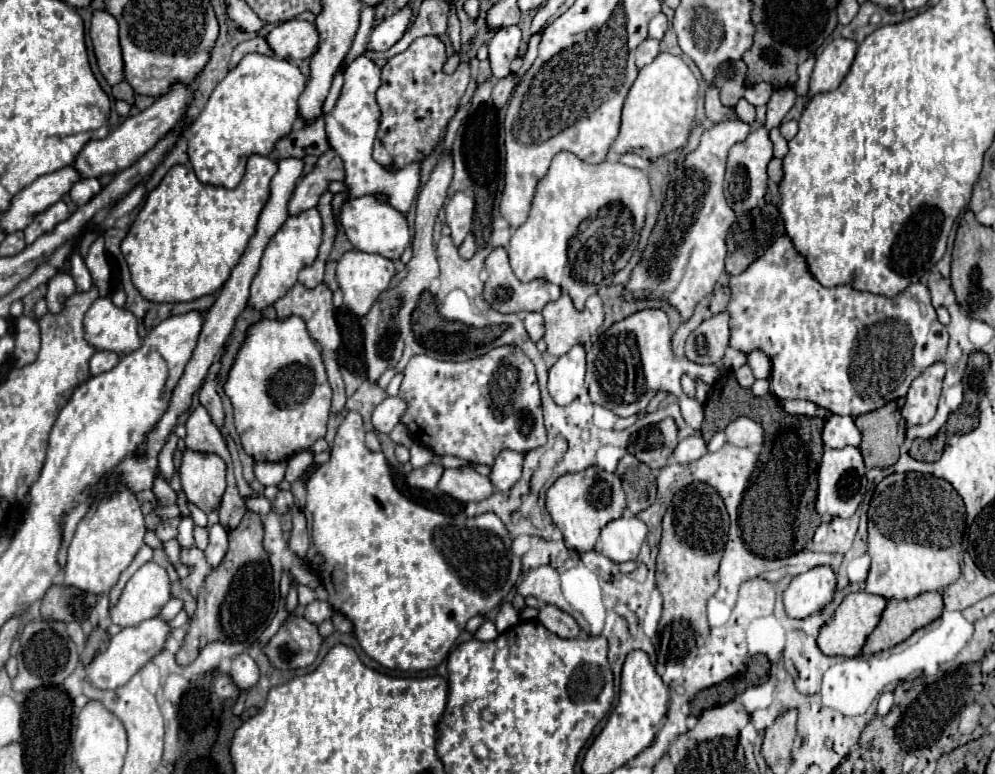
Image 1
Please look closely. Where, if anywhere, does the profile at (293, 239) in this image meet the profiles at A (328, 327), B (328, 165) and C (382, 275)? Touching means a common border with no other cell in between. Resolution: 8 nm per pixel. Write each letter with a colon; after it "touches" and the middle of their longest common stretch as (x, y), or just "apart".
A: touches (284, 294)
B: touches (303, 211)
C: apart

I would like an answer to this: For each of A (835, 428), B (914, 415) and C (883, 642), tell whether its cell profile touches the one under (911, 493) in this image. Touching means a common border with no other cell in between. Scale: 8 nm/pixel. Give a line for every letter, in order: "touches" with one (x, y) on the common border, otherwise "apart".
A: apart
B: apart
C: touches (914, 596)

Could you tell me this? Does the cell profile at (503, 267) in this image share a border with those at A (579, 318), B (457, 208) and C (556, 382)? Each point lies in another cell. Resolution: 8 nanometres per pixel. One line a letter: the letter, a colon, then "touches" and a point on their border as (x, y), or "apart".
A: touches (549, 301)
B: apart
C: apart

